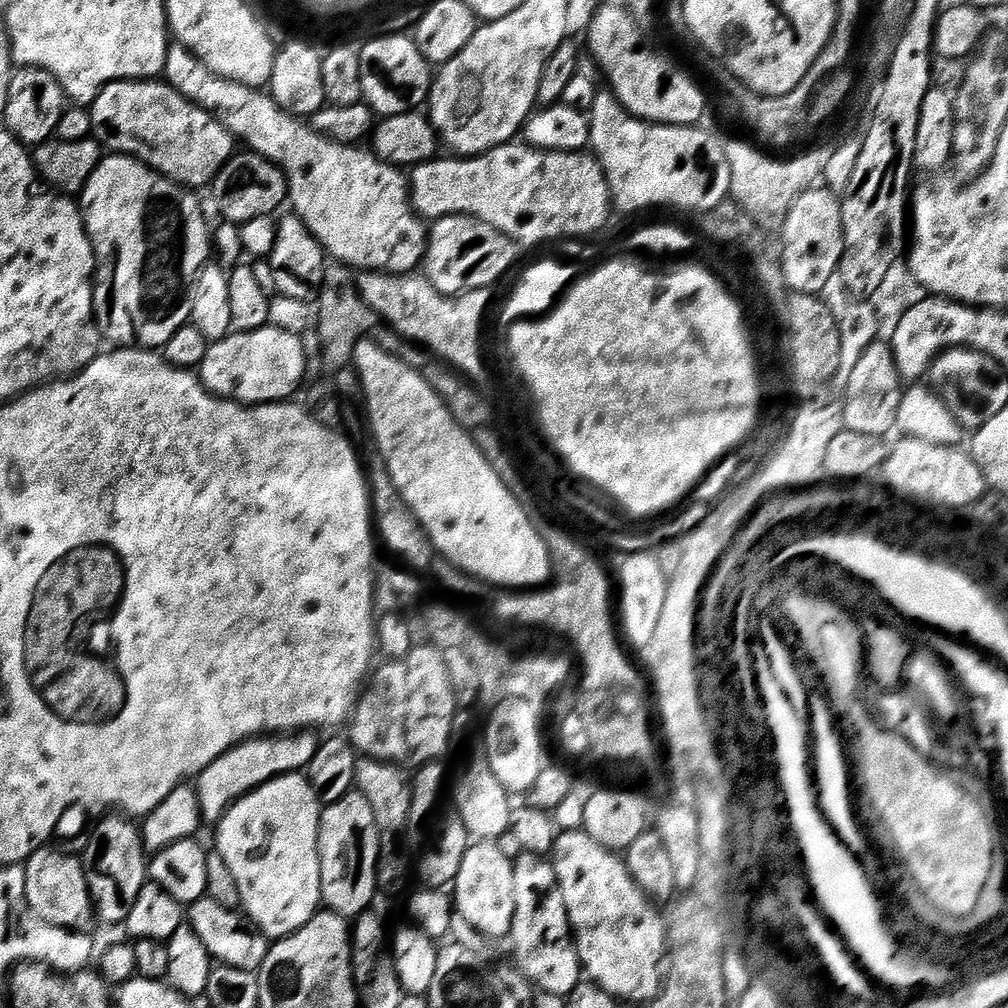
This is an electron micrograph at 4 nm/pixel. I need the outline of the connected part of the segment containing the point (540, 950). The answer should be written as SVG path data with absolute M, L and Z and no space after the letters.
M520 858L515 861L516 873L516 913L510 933L510 941L516 947L516 964L533 980L535 986L541 992L558 994L562 997L571 996L572 992L582 983L582 965L580 953L576 951L576 942L572 930L572 924L568 921L566 905L559 892L559 886L555 878L555 872L551 863L540 858Z

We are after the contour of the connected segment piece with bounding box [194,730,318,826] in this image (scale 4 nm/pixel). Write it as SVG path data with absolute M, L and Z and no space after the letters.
M304 730L299 734L284 734L279 738L245 740L242 744L235 744L214 762L210 762L210 766L206 766L206 770L194 780L201 817L207 823L209 820L209 825L215 826L219 824L228 807L247 792L254 791L273 776L284 776L288 772L307 769L318 747L318 740L311 734L311 731Z

